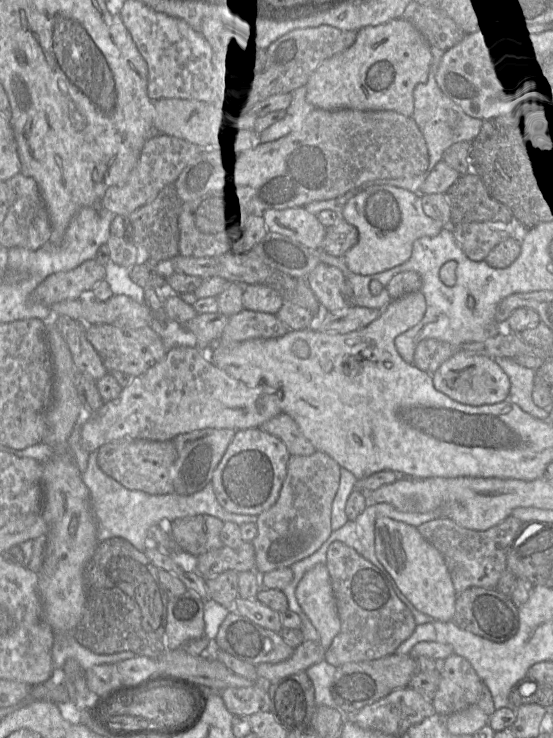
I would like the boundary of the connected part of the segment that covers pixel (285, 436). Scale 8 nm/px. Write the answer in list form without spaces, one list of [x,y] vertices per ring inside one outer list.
[[[281,413],[259,428],[279,438],[292,456],[310,456],[317,451],[302,434],[296,422],[287,414]]]

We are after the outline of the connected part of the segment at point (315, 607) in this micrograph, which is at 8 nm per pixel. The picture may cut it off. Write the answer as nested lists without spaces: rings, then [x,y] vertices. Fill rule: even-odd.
[[[318,564],[304,574],[297,585],[296,598],[317,630],[319,643],[327,650],[341,624],[326,564]]]

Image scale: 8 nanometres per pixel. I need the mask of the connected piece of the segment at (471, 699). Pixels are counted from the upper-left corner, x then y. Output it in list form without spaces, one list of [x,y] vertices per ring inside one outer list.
[[[457,654],[445,659],[440,683],[432,701],[435,713],[447,717],[478,704],[481,679],[468,660]]]

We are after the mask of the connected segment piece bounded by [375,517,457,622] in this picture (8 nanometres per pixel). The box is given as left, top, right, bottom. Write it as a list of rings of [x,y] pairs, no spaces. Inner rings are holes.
[[[378,517],[375,522],[375,553],[399,589],[418,611],[432,617],[435,621],[452,620],[457,594],[451,576],[440,552],[424,539],[416,527],[388,517]]]

